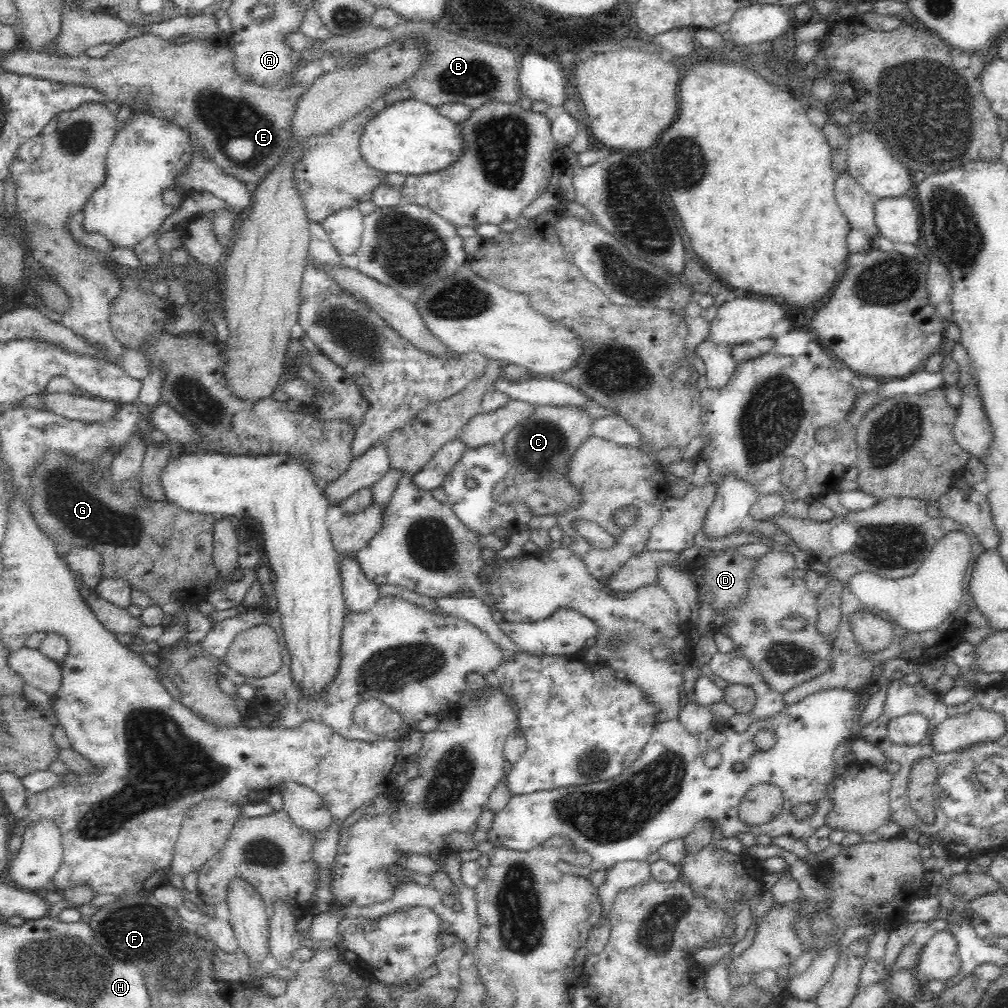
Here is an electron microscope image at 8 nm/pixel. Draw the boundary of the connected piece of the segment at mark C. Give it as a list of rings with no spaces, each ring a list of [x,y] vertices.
[[[540,406],[536,407],[536,412],[512,428],[502,440],[504,453],[510,462],[511,469],[492,488],[492,499],[499,504],[522,503],[530,508],[534,516],[544,514],[558,514],[568,508],[576,508],[581,504],[581,491],[575,488],[567,478],[568,464],[573,458],[573,453],[591,436],[591,425],[593,419],[585,410],[578,407],[562,406]]]

